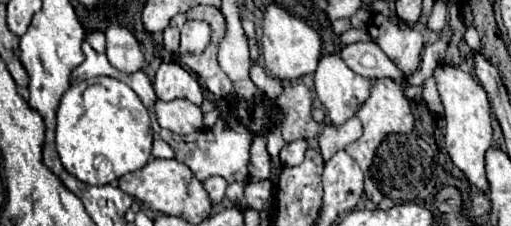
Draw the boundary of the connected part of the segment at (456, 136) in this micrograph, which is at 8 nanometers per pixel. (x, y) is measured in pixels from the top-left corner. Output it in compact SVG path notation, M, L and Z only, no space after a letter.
M438 65L434 71L434 79L444 105L446 151L450 151L452 163L466 175L466 179L472 185L476 185L482 193L488 193L484 155L488 147L494 145L494 137L492 137L492 109L486 91L476 83L476 79L470 73L448 65Z

